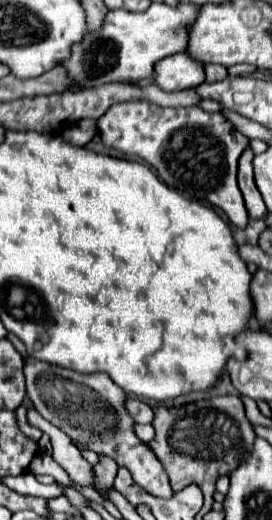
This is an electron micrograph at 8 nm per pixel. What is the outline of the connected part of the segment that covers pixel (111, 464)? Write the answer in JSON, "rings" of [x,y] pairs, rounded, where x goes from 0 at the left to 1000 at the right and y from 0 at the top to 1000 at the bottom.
{"rings":[[[360,873],[360,892],[338,896],[338,908],[346,908],[346,931],[338,938],[397,958],[397,946],[419,938],[419,915],[426,915],[434,896],[423,887],[397,887],[397,877],[375,877]]]}

